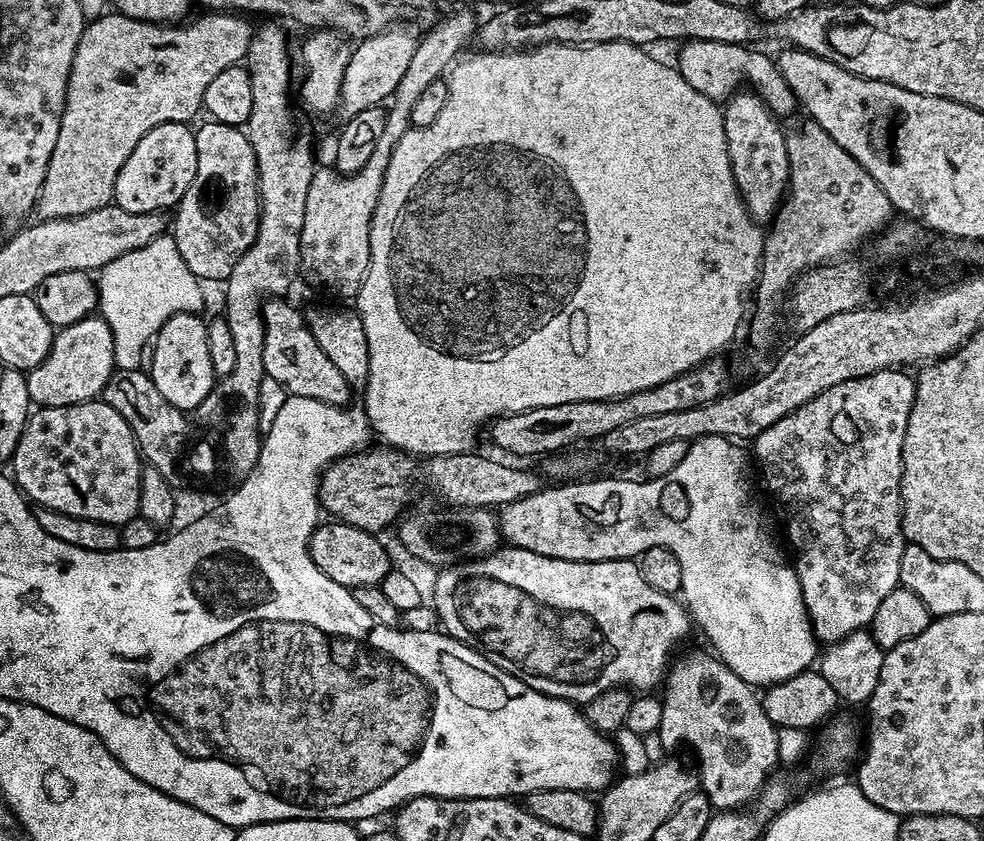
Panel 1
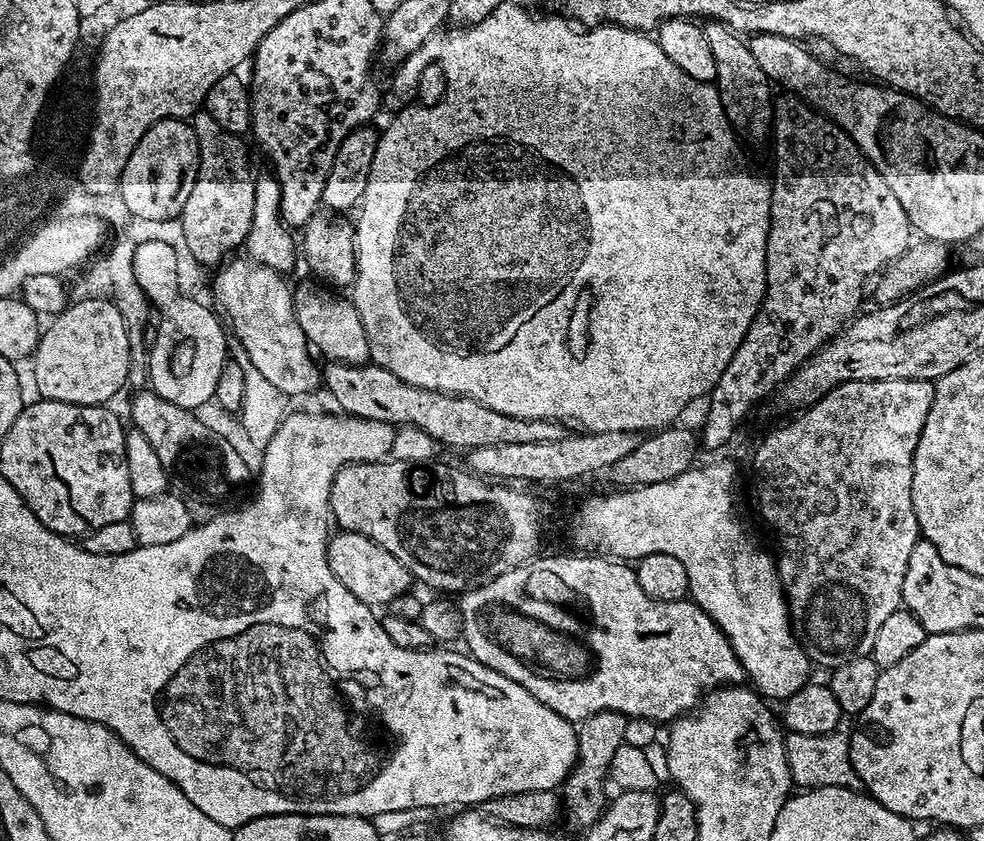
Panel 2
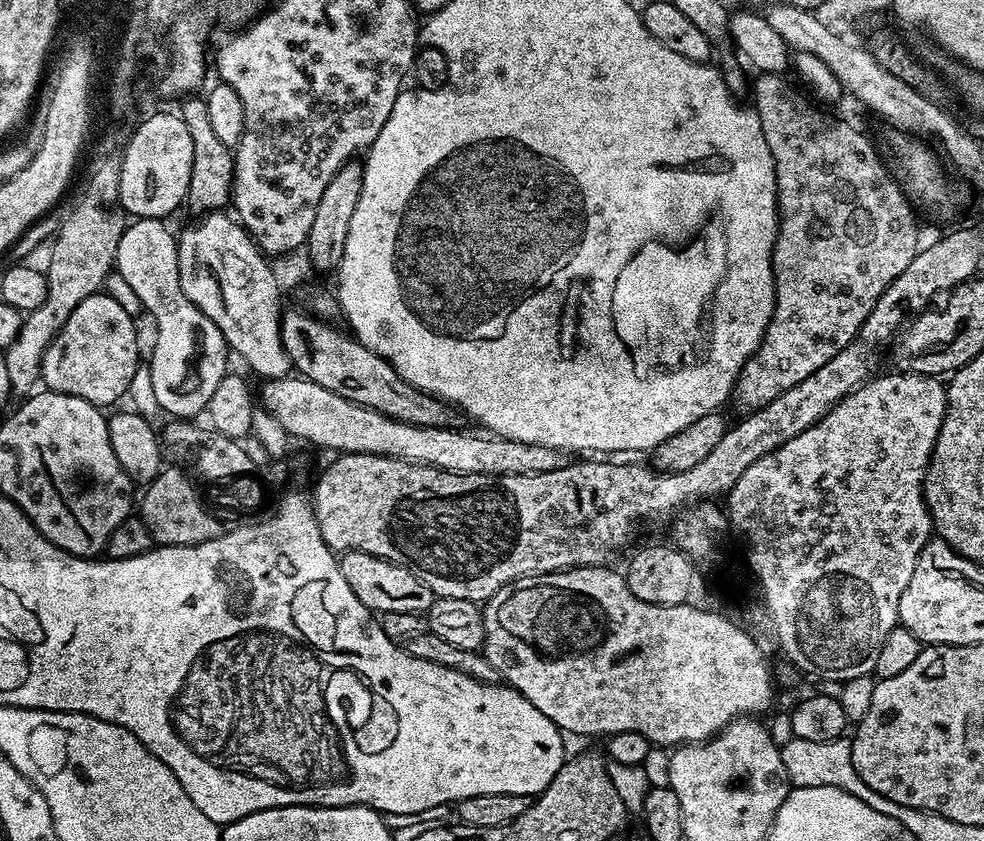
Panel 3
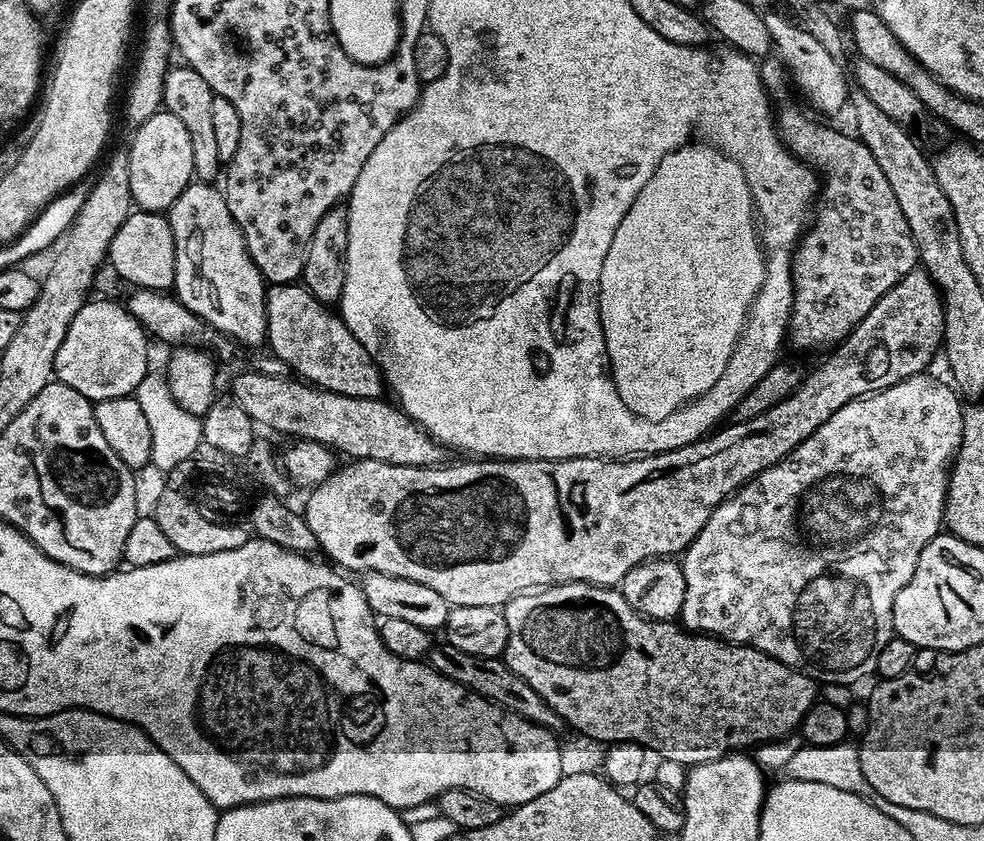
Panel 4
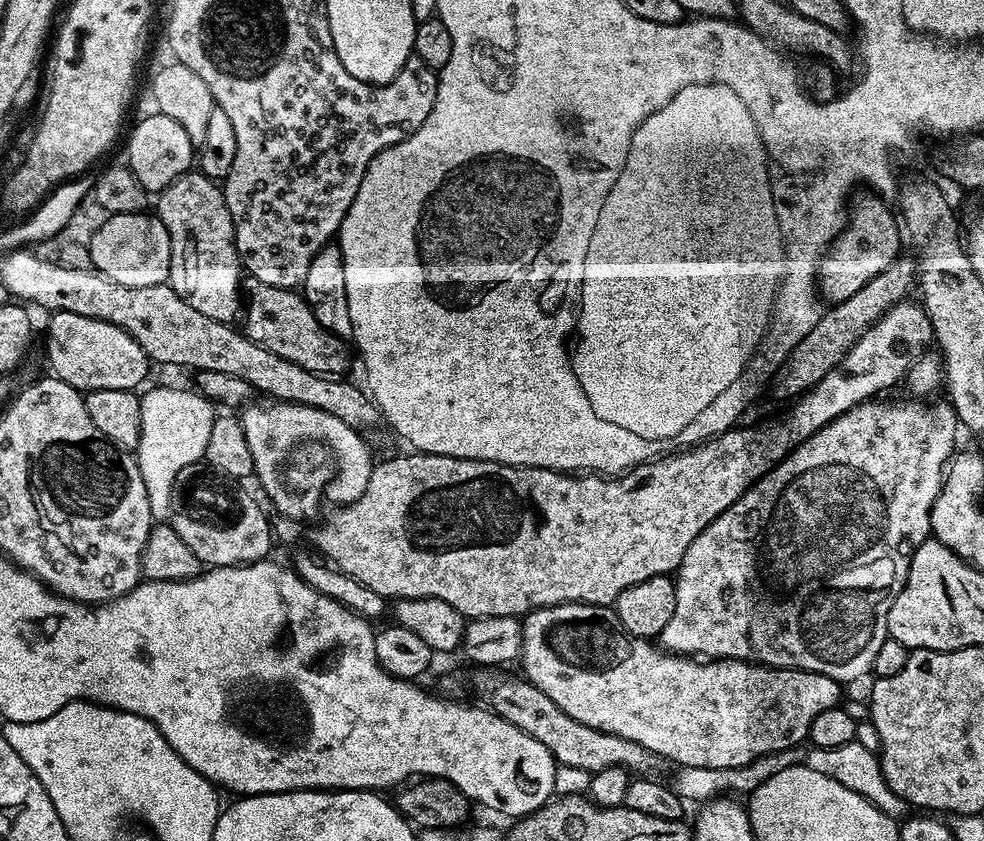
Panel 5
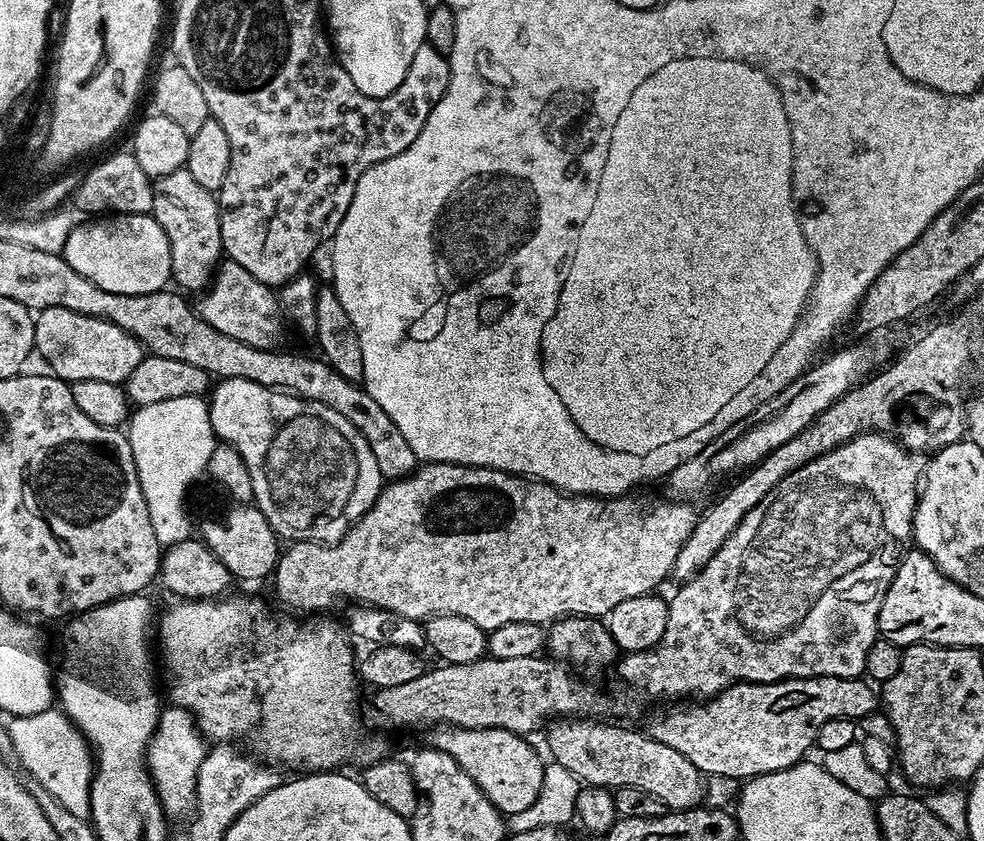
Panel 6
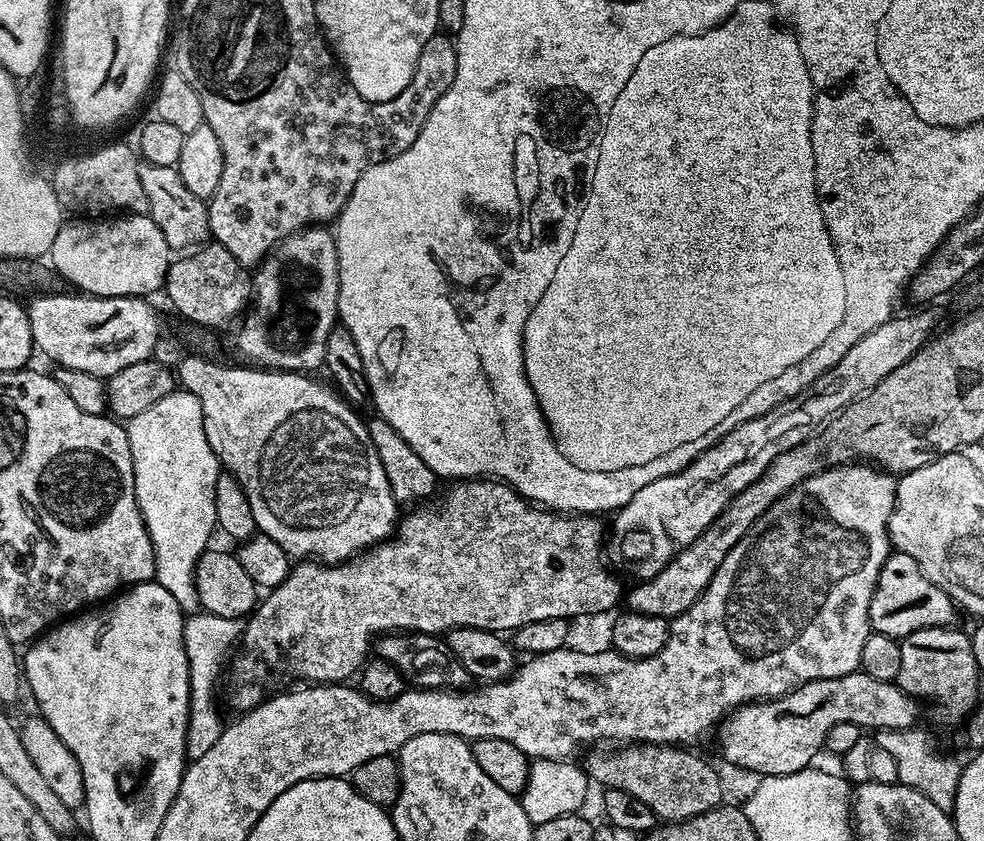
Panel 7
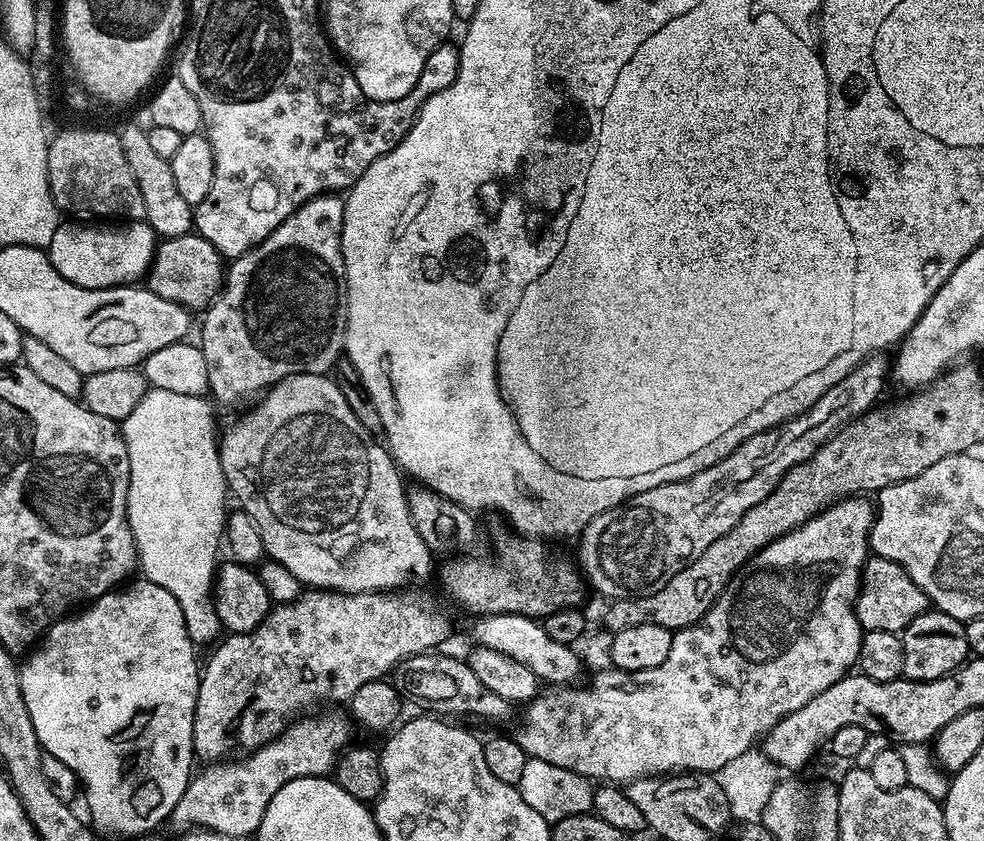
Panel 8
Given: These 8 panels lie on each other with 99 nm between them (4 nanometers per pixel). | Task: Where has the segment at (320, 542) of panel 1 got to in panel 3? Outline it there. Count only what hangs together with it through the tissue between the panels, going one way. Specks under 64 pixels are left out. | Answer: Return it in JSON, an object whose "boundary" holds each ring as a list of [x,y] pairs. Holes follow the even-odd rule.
{"boundary":[[[346,552],[339,557],[338,563],[342,578],[346,578],[346,586],[354,590],[356,603],[366,606],[373,614],[424,614],[432,605],[434,597],[430,586],[394,562],[365,552]]]}

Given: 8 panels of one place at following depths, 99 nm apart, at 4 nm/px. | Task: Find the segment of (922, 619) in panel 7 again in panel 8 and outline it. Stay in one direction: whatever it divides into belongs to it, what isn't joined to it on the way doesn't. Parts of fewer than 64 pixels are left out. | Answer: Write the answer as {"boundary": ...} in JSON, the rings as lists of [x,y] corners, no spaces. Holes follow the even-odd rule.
{"boundary":[[[873,555],[864,563],[864,573],[860,575],[860,592],[856,596],[856,617],[864,632],[870,630],[890,630],[903,633],[907,624],[914,622],[918,614],[929,611],[928,595],[919,588],[898,566],[898,562],[890,562],[886,558]]]}

